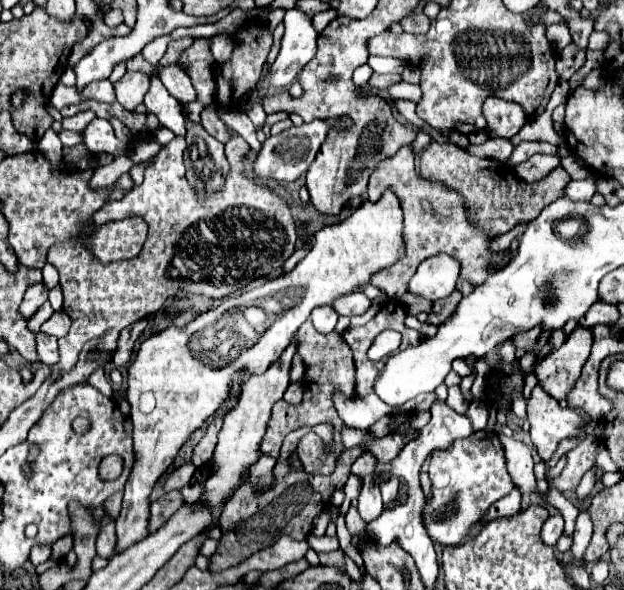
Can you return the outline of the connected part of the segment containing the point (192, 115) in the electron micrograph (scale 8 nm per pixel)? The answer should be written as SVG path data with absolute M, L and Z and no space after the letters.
M196 38L190 48L186 48L178 60L180 66L186 66L186 72L192 80L192 86L196 88L196 100L186 104L184 116L188 116L192 122L200 124L200 112L214 102L216 96L216 82L212 74L214 56L208 48L208 40Z

